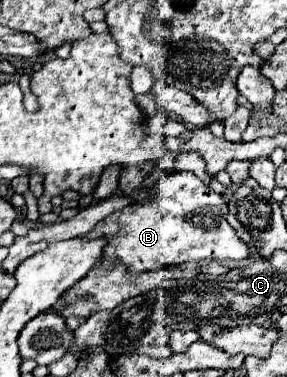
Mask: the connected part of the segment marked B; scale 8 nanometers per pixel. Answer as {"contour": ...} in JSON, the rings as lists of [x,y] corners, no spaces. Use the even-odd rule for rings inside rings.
{"contour":[[[175,171],[165,175],[157,187],[155,187],[155,199],[151,203],[131,203],[121,211],[111,213],[109,217],[105,217],[103,221],[99,221],[95,225],[95,229],[91,233],[87,233],[87,237],[105,237],[107,245],[103,251],[103,261],[113,261],[113,259],[121,259],[121,263],[127,265],[129,273],[143,273],[143,271],[155,271],[155,269],[163,269],[167,265],[179,265],[179,263],[187,263],[187,261],[243,261],[251,255],[251,249],[241,243],[237,239],[237,233],[233,231],[233,227],[227,223],[227,203],[225,199],[215,193],[209,185],[201,183],[201,179],[197,179],[197,175],[193,175],[191,171]]]}

